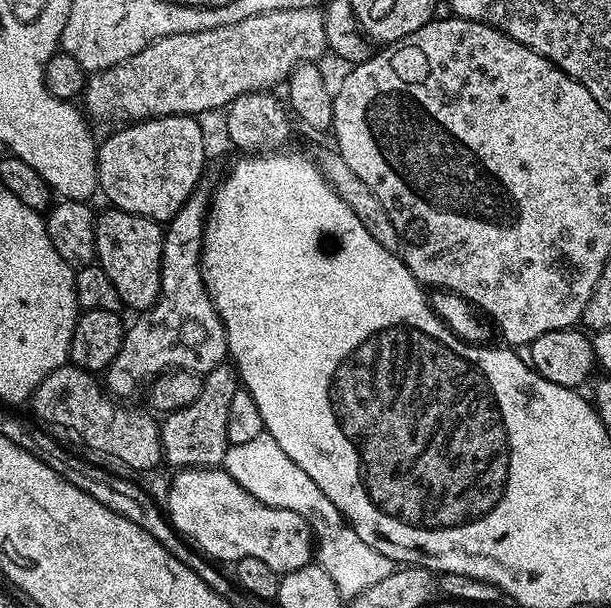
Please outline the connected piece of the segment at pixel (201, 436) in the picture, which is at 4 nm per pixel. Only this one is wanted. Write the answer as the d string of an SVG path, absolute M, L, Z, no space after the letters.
M223 362L205 373L201 377L201 382L202 389L196 399L180 410L169 413L160 424L165 463L178 464L174 466L179 469L218 466L226 458L228 414L232 398L240 386L240 377L229 363Z

